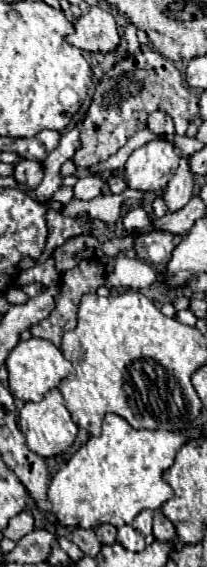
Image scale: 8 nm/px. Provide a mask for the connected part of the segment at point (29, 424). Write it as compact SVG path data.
M51 389L39 403L25 403L19 411L19 429L23 431L29 449L45 459L69 449L77 437L77 425L73 423L59 389Z

